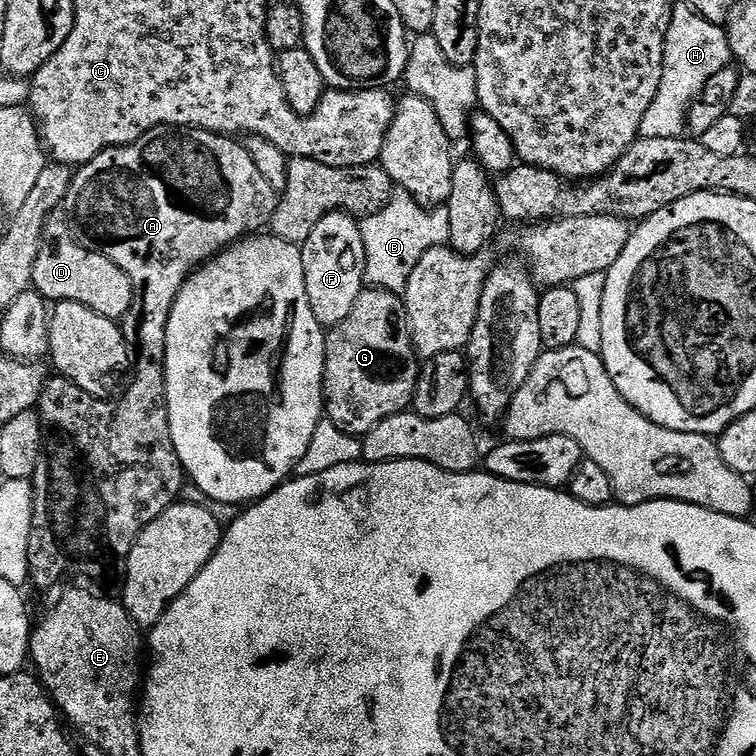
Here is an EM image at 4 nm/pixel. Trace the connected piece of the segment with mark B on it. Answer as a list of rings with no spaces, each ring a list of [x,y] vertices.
[[[396,190],[393,191],[391,204],[378,210],[378,214],[365,216],[360,220],[362,242],[366,246],[364,275],[373,288],[403,294],[414,266],[418,266],[418,258],[422,258],[426,250],[448,244],[450,214],[447,207],[424,206],[419,209],[420,216],[415,216],[414,213],[408,212],[407,206],[404,205],[412,203],[411,194]]]

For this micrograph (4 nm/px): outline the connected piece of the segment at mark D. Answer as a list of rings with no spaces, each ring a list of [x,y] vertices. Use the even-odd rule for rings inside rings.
[[[55,222],[47,225],[40,253],[33,264],[31,287],[48,302],[73,300],[117,322],[127,317],[132,305],[132,279],[99,252],[87,252],[72,244],[71,234]]]

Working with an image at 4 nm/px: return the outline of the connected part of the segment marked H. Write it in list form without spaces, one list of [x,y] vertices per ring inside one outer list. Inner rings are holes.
[[[680,2],[673,7],[670,26],[666,30],[664,47],[664,69],[662,86],[642,118],[640,136],[643,138],[681,138],[688,126],[688,107],[703,92],[706,82],[718,74],[718,70],[733,63],[732,51],[728,45],[727,31],[721,25],[711,24],[702,18],[687,3]]]

